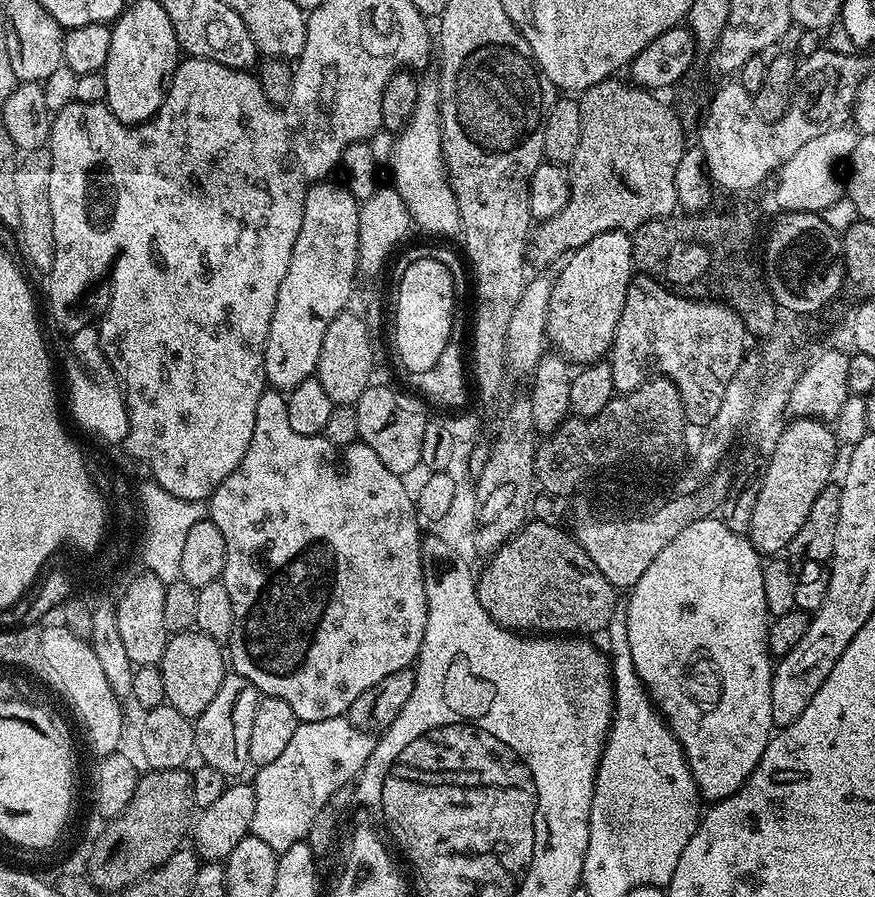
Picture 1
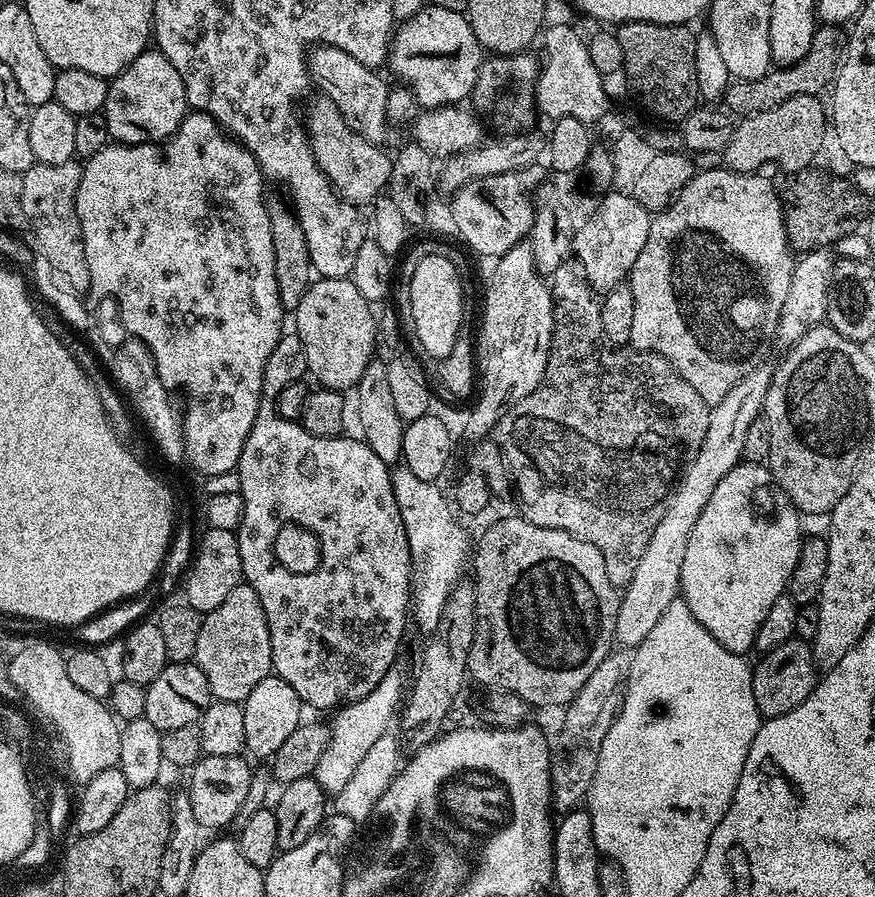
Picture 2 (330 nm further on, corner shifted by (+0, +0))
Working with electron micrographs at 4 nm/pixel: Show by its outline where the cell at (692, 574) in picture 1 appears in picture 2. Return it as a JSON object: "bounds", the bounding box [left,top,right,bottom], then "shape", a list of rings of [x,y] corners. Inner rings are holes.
{"bounds":[682,462,801,653],"shape":[[[741,462],[734,466],[734,470],[730,470],[730,474],[726,474],[726,478],[722,478],[722,482],[718,482],[714,494],[710,494],[710,502],[706,502],[698,522],[694,522],[694,530],[690,530],[690,542],[686,542],[686,558],[682,562],[682,598],[694,618],[698,618],[698,622],[702,622],[702,626],[706,626],[706,630],[710,630],[710,634],[714,634],[714,638],[726,646],[726,650],[751,653],[758,626],[762,626],[770,606],[774,606],[774,602],[785,595],[788,579],[790,574],[794,574],[800,553],[800,520],[801,513],[777,488],[772,473],[764,464]]]}

